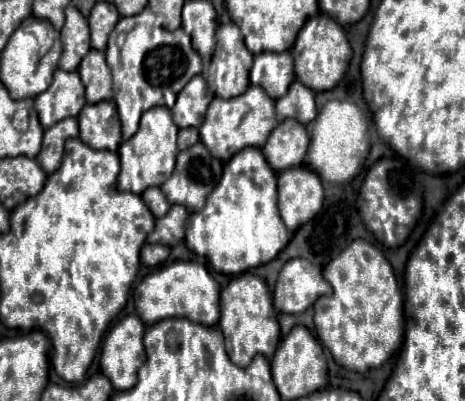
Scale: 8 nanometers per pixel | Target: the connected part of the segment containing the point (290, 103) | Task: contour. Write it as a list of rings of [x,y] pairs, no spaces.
[[[294,81],[284,99],[276,99],[276,119],[282,123],[284,119],[296,119],[300,123],[310,123],[316,117],[314,91],[304,87],[300,81]]]

